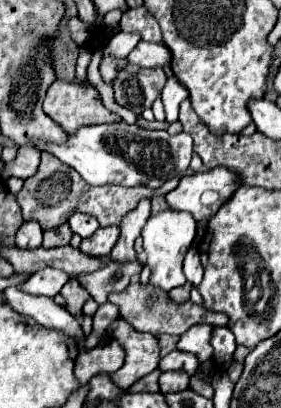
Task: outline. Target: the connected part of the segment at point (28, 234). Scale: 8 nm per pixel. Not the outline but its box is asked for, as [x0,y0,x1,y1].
[16,221,42,249]

